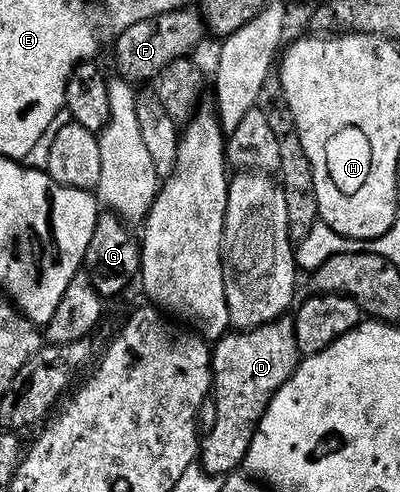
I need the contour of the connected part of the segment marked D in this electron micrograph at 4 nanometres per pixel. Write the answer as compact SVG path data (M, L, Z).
M282 316L256 329L231 331L216 340L211 354L211 380L215 426L205 441L215 449L204 448L201 465L212 475L231 475L242 466L247 449L253 443L261 419L277 391L299 368L301 354L298 349L295 322Z

